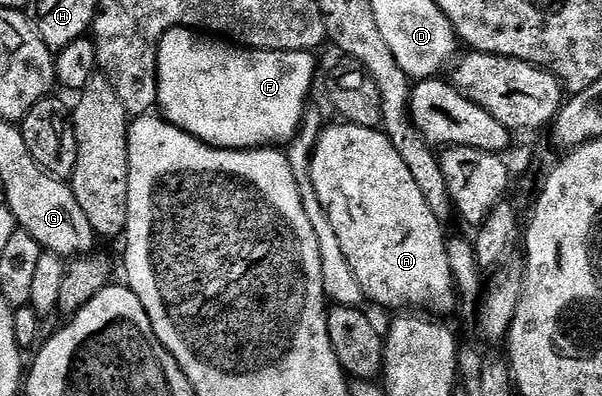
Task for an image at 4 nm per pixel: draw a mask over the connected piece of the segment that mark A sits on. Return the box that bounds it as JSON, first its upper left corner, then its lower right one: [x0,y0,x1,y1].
[308,122,456,317]

